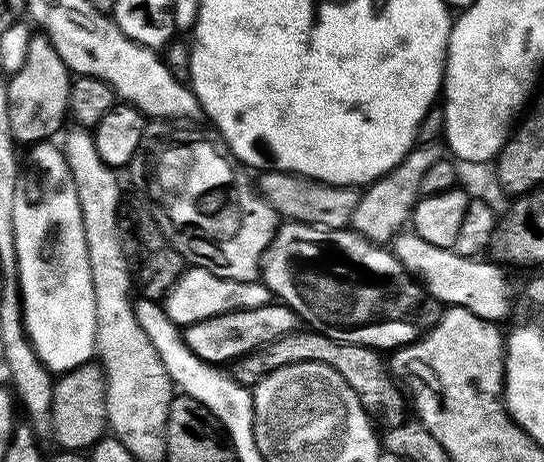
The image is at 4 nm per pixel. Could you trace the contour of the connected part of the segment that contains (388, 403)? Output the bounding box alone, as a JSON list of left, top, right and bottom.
[233,328,405,420]

